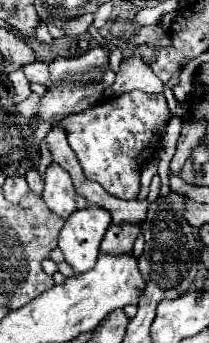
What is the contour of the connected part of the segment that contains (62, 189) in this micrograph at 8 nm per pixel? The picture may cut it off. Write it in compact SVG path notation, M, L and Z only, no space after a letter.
M51 163L45 173L45 189L43 189L43 201L47 203L47 207L55 215L67 219L71 211L75 211L75 195L77 191L73 187L69 173L57 163Z

